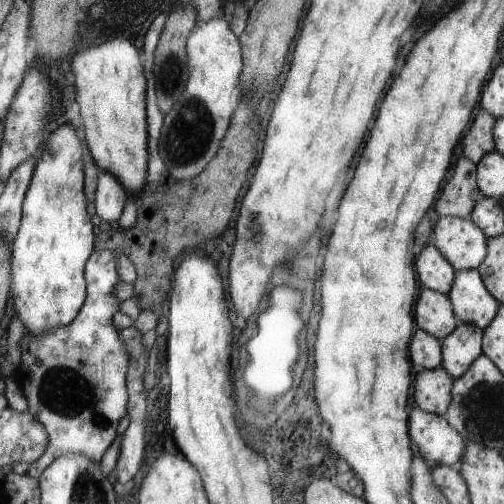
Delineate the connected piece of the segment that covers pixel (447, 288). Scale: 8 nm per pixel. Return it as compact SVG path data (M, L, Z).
M432 243L424 248L420 258L416 260L416 270L420 276L420 284L424 289L432 289L450 295L455 284L455 267L451 265L440 250Z

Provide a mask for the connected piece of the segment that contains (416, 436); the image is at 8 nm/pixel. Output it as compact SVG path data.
M412 408L411 435L418 452L432 469L440 465L457 467L464 457L466 440L443 415Z

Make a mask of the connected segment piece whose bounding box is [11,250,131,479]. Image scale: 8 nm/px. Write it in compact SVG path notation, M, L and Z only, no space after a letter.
M111 250L91 254L84 271L87 300L75 320L42 336L28 332L19 342L21 364L16 382L26 398L27 411L47 430L48 446L38 460L16 462L11 472L38 479L47 466L68 452L102 462L104 450L116 438L116 426L128 410L126 372L131 364L128 344L112 322L112 316L120 310L120 300L114 294L116 284L121 282L116 255Z

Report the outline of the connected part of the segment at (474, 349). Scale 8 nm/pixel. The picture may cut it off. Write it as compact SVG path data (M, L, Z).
M458 323L443 342L444 370L460 378L483 353L483 330L470 323Z

